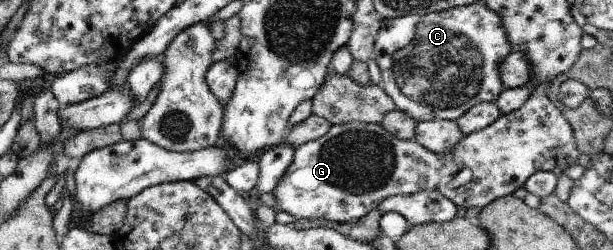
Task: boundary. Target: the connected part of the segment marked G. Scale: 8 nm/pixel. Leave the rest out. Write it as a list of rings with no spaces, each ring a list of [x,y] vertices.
[[[550,82],[537,84],[521,108],[502,114],[491,126],[483,130],[465,135],[459,146],[455,146],[445,156],[425,150],[416,140],[395,138],[381,124],[354,122],[331,125],[329,132],[321,138],[294,148],[293,162],[285,170],[281,182],[277,182],[277,188],[273,190],[277,211],[286,212],[295,220],[325,218],[336,222],[355,222],[376,209],[385,198],[395,195],[409,196],[429,190],[438,190],[443,196],[451,199],[461,211],[468,208],[482,209],[499,197],[514,194],[535,172],[547,171],[553,172],[555,176],[562,175],[568,168],[577,165],[576,161],[581,152],[577,148],[574,130],[567,122],[566,116],[547,98],[549,84]]]

